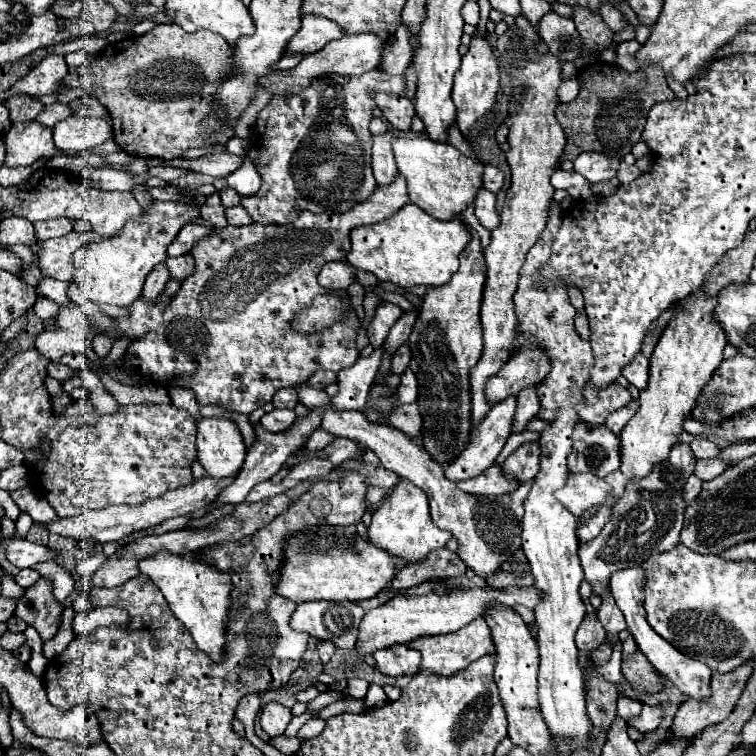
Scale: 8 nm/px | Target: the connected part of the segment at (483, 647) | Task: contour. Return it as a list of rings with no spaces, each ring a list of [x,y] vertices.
[[[482,618],[470,622],[470,626],[464,626],[462,630],[458,630],[454,634],[442,634],[438,638],[418,638],[418,640],[410,642],[408,646],[422,654],[420,670],[430,670],[430,672],[442,674],[442,676],[452,676],[452,674],[464,670],[470,662],[496,652],[492,636],[490,636],[490,628],[488,628],[486,620],[482,620]]]

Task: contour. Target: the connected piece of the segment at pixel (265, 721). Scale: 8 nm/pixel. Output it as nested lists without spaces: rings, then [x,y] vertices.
[[[268,702],[260,712],[260,724],[262,724],[262,730],[268,734],[268,738],[282,736],[290,720],[292,720],[290,708],[278,702]]]

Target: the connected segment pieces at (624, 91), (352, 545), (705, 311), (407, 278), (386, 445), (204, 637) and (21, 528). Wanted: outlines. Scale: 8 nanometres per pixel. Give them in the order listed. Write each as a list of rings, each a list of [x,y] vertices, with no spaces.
[[[594,62],[578,70],[580,94],[576,100],[568,104],[560,104],[556,110],[558,122],[566,134],[566,150],[562,160],[576,160],[582,152],[604,152],[608,158],[624,158],[632,152],[632,146],[642,138],[642,130],[646,124],[648,110],[664,100],[674,100],[674,92],[668,88],[666,78],[662,78],[662,70],[646,70],[646,78],[650,82],[646,86],[638,86],[642,82],[642,72],[628,74],[616,64]]]
[[[318,526],[310,534],[298,534],[286,544],[286,566],[282,568],[282,582],[278,582],[278,594],[294,600],[296,604],[310,600],[332,600],[332,602],[360,602],[378,596],[392,578],[396,566],[392,556],[364,540],[358,534],[350,534],[334,526]]]
[[[698,290],[686,296],[686,300],[678,302],[676,306],[678,318],[674,318],[674,322],[670,322],[670,326],[664,330],[650,356],[650,380],[648,388],[640,392],[640,408],[620,432],[622,466],[618,468],[618,472],[604,478],[612,488],[610,498],[614,502],[622,498],[624,488],[630,480],[646,478],[652,472],[654,464],[668,460],[670,450],[680,442],[678,436],[684,432],[684,420],[692,414],[702,388],[708,384],[714,370],[722,362],[726,336],[712,318],[716,298],[706,298],[704,292]]]
[[[414,204],[402,206],[382,222],[358,226],[350,232],[352,252],[346,260],[364,272],[372,272],[380,282],[392,282],[402,288],[412,286],[442,286],[458,270],[458,254],[470,240],[466,226],[454,220],[434,220]]]
[[[302,382],[296,386],[298,392],[298,402],[304,404],[306,408],[314,410],[320,408],[324,410],[322,418],[322,428],[334,436],[344,436],[350,438],[358,444],[364,444],[370,448],[386,466],[388,470],[394,470],[402,478],[410,480],[418,488],[422,488],[428,496],[430,502],[430,514],[432,520],[438,528],[448,530],[458,538],[460,550],[458,556],[466,562],[468,568],[476,570],[478,576],[486,578],[498,570],[502,564],[502,558],[506,554],[514,552],[520,548],[520,522],[522,522],[522,500],[526,498],[532,480],[526,482],[526,486],[520,486],[516,492],[506,494],[506,496],[470,496],[462,490],[456,488],[452,480],[444,476],[444,470],[430,458],[428,452],[418,448],[404,432],[400,432],[394,426],[382,426],[382,424],[372,424],[366,420],[366,416],[360,410],[336,410],[330,406],[330,396],[326,390],[314,390],[310,384]]]
[[[158,552],[158,556],[142,560],[138,566],[140,572],[150,576],[152,582],[160,588],[172,614],[188,628],[198,650],[210,654],[210,658],[220,658],[224,646],[226,610],[230,608],[230,578],[226,578],[226,574],[210,570],[210,566],[194,562],[194,552],[180,556],[170,552]]]
[[[22,512],[22,514],[18,516],[18,520],[16,520],[16,532],[20,534],[20,538],[24,538],[24,536],[28,534],[30,526],[32,526],[32,518],[30,518],[30,514],[28,514],[28,512]]]

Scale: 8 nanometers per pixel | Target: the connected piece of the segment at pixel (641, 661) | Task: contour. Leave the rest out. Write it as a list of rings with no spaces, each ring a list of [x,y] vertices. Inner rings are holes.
[[[640,650],[630,658],[622,658],[622,674],[630,680],[634,690],[638,690],[640,694],[662,690],[658,674],[646,662],[646,656]]]

